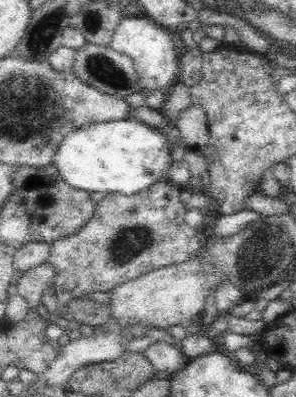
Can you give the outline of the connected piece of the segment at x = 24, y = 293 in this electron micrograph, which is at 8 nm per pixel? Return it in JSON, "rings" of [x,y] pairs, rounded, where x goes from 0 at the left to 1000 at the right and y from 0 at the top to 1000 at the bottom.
{"rings":[[[159,660],[88,680],[64,700],[57,736],[71,751],[91,756],[105,778],[118,778],[139,761],[139,746],[159,730],[182,690],[186,678]]]}

